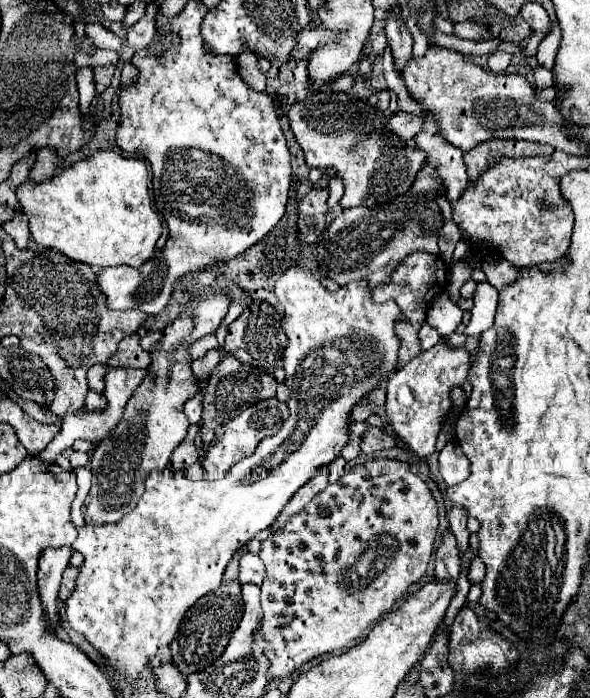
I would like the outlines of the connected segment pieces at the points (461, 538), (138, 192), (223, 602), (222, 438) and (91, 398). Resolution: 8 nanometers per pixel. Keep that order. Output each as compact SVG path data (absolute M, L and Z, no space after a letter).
M452 505L452 509L448 511L448 521L450 521L450 529L456 535L458 543L460 543L460 553L464 555L464 551L468 549L468 529L466 529L466 519L468 519L468 511L462 505Z
M98 151L92 157L62 169L60 175L34 185L26 181L18 187L18 201L22 211L30 217L30 231L38 245L56 249L66 257L86 263L90 267L116 267L130 265L140 267L152 259L156 241L162 235L162 223L152 211L148 195L148 167L146 161L134 157L122 157L114 151Z
M238 551L232 557L232 561L228 563L222 585L216 591L204 595L204 599L200 599L200 603L196 603L196 607L188 609L188 615L184 615L184 623L180 623L180 631L178 631L176 639L170 643L172 663L178 667L178 671L184 677L210 667L224 653L232 633L236 631L236 627L242 619L244 601L242 601L240 581L238 581L238 561L240 561L242 553L244 551Z
M264 399L264 401L248 407L240 417L236 417L230 423L218 427L216 435L214 435L214 441L208 449L208 455L204 459L204 465L202 465L206 469L206 479L222 479L234 463L252 455L252 451L258 447L260 439L276 435L282 427L284 419L288 419L286 403L282 403L278 399Z
M88 391L88 395L86 395L86 407L88 407L88 411L102 413L104 407L106 407L104 395L98 395L98 393L94 393L94 391Z

